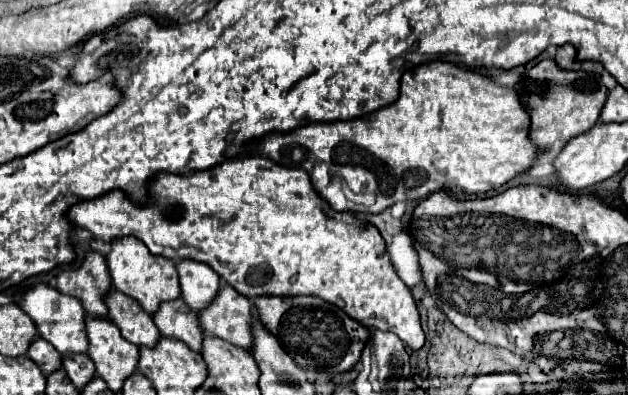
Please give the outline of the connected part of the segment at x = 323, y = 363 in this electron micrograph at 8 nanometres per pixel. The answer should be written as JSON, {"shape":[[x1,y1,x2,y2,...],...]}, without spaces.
{"shape":[[259,296,255,300,255,308,261,324,283,344,283,350,297,362,297,366,305,370,319,370,329,376,349,372,359,362,361,350,365,346,365,338,371,336,367,328,357,324,343,310,317,296]]}

